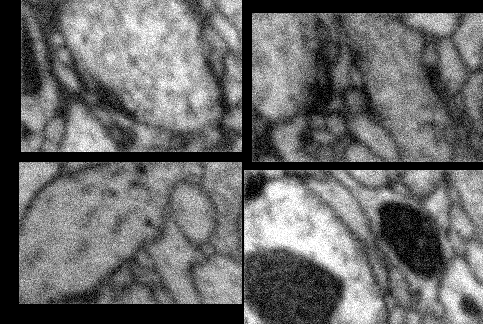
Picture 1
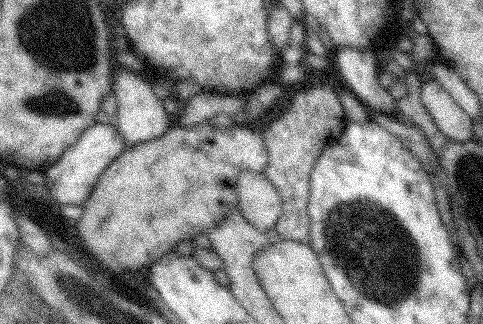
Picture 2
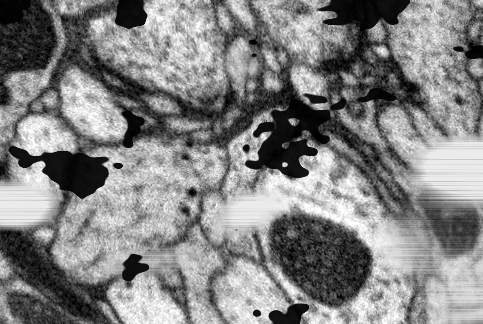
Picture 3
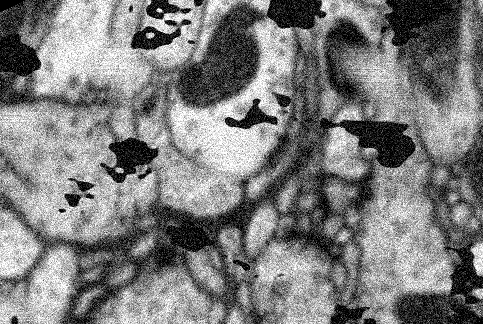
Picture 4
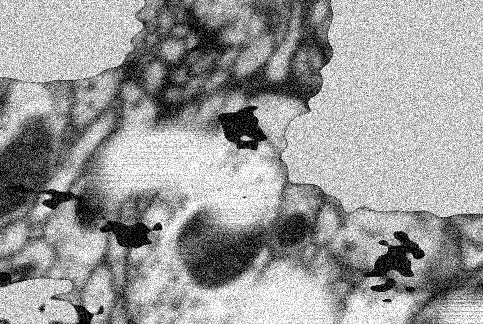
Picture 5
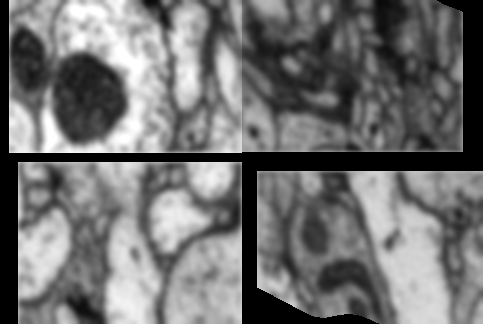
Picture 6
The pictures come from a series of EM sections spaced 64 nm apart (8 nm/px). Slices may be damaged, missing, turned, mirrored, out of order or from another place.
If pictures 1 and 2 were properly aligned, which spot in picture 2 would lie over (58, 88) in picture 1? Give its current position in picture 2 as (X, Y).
(112, 68)

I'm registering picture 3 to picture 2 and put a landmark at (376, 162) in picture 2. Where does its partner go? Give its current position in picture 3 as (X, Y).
(320, 181)

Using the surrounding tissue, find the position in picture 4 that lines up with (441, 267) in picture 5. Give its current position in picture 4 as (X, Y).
(21, 136)

